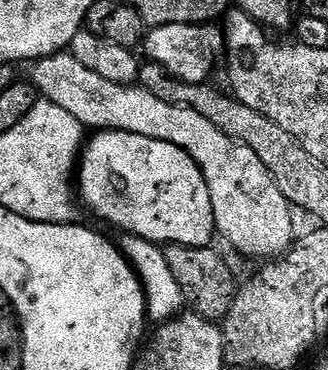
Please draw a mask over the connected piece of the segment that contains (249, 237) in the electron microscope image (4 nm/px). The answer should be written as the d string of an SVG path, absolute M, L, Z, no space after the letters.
M68 52L36 59L31 69L31 81L38 95L71 112L71 116L90 131L122 130L170 142L186 150L207 180L216 233L220 237L222 234L239 253L258 260L272 260L293 245L295 210L283 192L279 192L271 172L267 172L263 160L259 160L251 148L227 137L207 116L199 116L199 112L186 106L167 104L167 100L151 96L151 92L141 89L140 85L120 86L118 82L103 80L99 72L79 64Z

